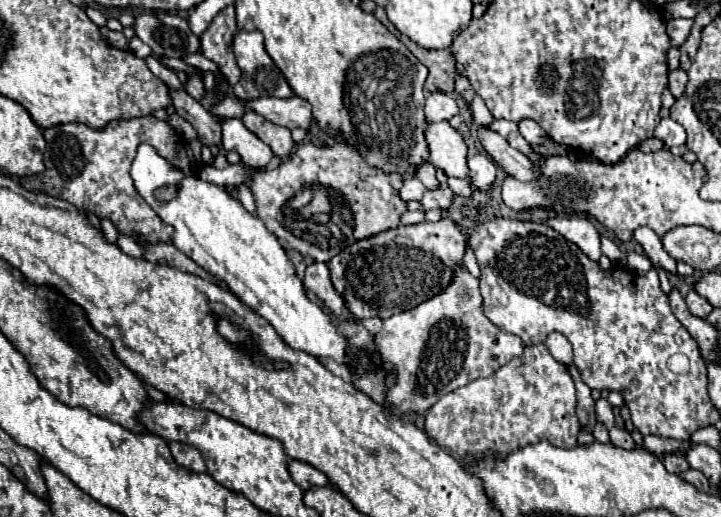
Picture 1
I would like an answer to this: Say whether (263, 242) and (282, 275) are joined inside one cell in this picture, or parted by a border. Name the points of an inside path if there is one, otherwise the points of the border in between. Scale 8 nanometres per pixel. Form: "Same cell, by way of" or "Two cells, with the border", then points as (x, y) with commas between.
Same cell, by way of (283, 274)

